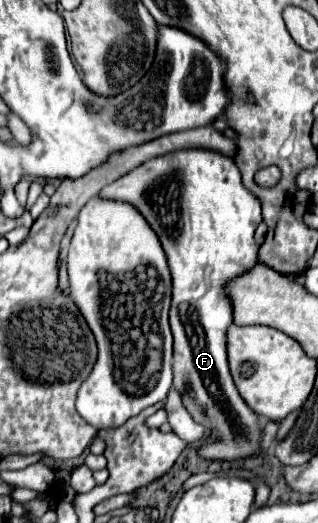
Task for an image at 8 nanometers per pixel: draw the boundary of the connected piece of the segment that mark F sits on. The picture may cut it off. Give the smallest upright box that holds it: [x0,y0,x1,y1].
[100,148,262,460]

